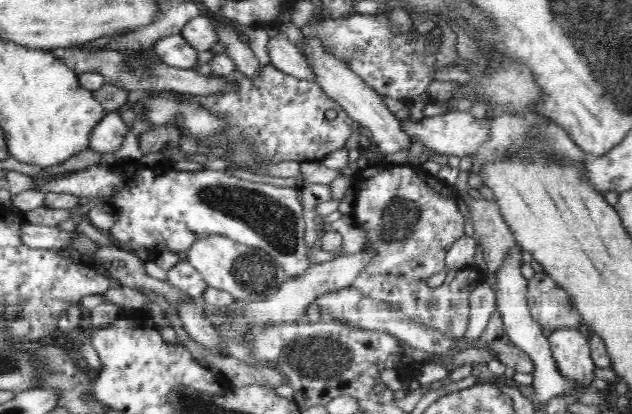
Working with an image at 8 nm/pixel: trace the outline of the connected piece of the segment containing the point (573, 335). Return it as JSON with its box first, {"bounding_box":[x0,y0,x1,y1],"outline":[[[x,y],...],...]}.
{"bounding_box":[548,329,597,389],"outline":[[[553,329],[548,341],[559,373],[581,389],[591,387],[591,381],[595,378],[593,370],[597,368],[591,357],[589,338],[581,333],[581,329]]]}

